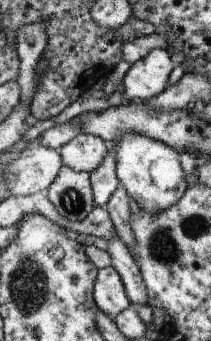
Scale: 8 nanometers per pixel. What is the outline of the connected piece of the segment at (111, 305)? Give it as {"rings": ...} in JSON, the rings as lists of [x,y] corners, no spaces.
{"rings":[[[112,266],[99,270],[93,296],[100,306],[101,312],[107,314],[111,320],[127,310],[131,303],[120,273]]]}

